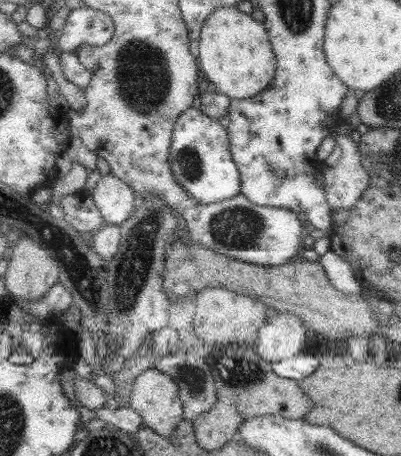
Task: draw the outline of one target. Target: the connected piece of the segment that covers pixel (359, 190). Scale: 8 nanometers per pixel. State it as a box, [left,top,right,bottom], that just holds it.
[322,132,371,208]

